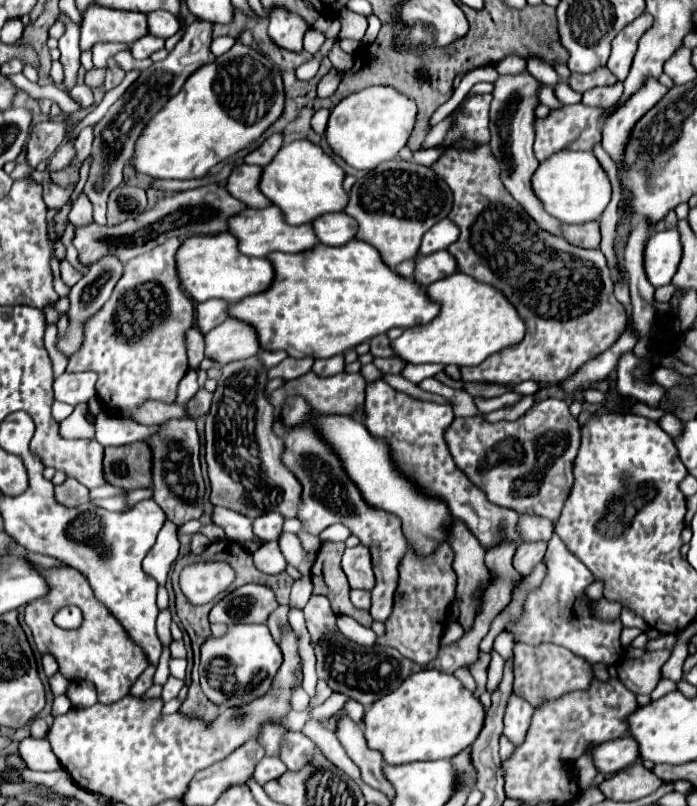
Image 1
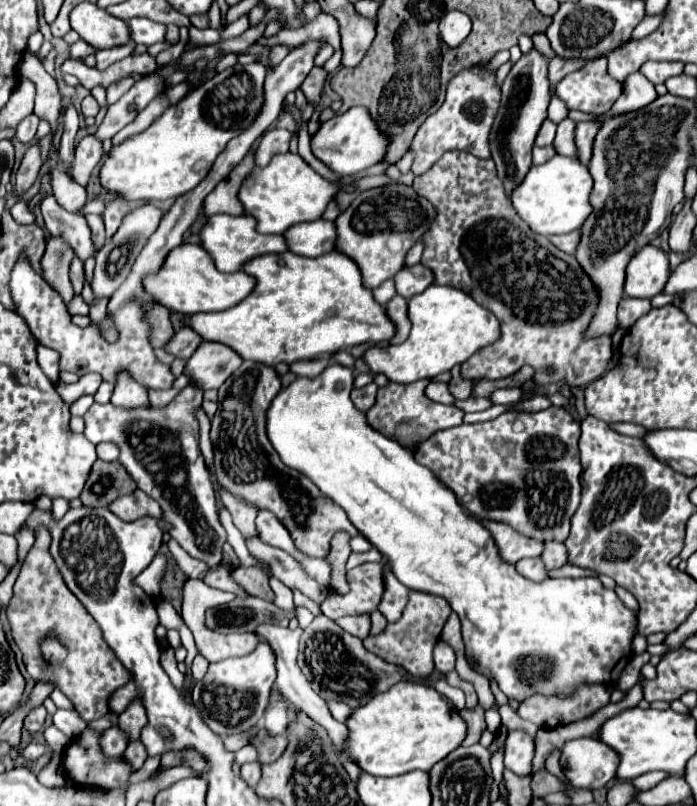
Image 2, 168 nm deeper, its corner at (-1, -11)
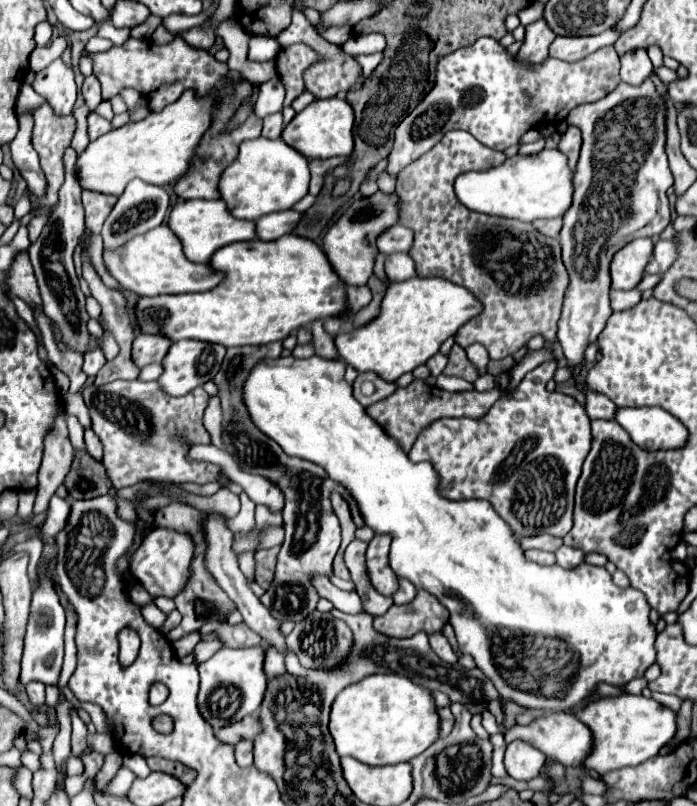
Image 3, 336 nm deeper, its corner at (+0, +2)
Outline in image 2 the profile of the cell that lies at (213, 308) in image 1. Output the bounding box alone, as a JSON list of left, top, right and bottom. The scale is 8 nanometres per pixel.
[165,329,201,359]

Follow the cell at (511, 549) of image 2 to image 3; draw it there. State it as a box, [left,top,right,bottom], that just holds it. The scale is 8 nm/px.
[520,534,562,552]

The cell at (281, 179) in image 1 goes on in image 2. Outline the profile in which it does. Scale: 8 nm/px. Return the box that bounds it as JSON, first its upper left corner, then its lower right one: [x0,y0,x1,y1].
[239,153,337,233]

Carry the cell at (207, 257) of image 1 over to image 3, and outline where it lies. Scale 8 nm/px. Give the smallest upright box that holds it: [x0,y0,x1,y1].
[104,224,224,296]

